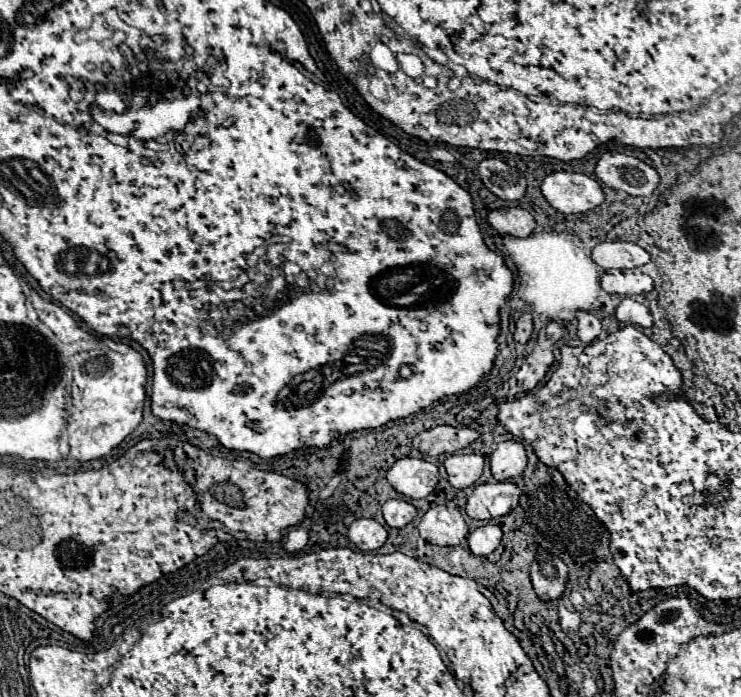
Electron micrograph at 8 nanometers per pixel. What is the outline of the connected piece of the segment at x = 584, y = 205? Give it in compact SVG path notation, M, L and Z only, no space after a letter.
M556 171L542 181L542 195L562 213L584 213L604 201L604 191L594 177L574 171Z

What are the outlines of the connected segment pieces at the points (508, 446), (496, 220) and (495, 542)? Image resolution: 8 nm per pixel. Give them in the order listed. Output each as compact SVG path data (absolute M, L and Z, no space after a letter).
M518 441L500 443L490 455L490 469L496 481L508 481L524 473L526 469L526 451Z
M520 207L494 209L490 211L488 221L496 231L512 235L512 237L528 237L536 227L534 217L526 209L520 209Z
M488 523L468 535L468 545L472 555L490 555L500 545L500 539L502 539L500 527Z

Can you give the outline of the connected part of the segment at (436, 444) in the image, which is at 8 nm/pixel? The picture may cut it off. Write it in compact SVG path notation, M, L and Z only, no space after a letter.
M442 425L416 435L412 439L412 445L424 455L440 455L440 453L456 453L468 447L476 439L478 439L478 431L470 427Z

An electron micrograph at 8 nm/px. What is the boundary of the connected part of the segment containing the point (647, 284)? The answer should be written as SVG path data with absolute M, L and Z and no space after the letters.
M624 269L624 271L606 271L602 273L600 285L606 293L616 293L616 295L646 295L654 289L654 281L640 273L640 271L632 271L632 269Z

